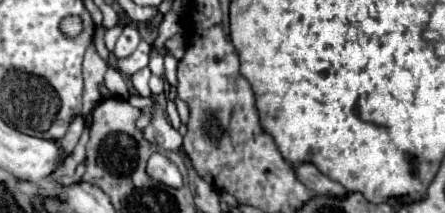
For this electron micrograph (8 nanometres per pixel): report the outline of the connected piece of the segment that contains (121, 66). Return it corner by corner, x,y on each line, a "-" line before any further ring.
140,45
130,57
116,59
116,69
122,75
134,75
136,71
140,71
142,67
148,65
148,53
150,53
150,49
144,49
144,45

